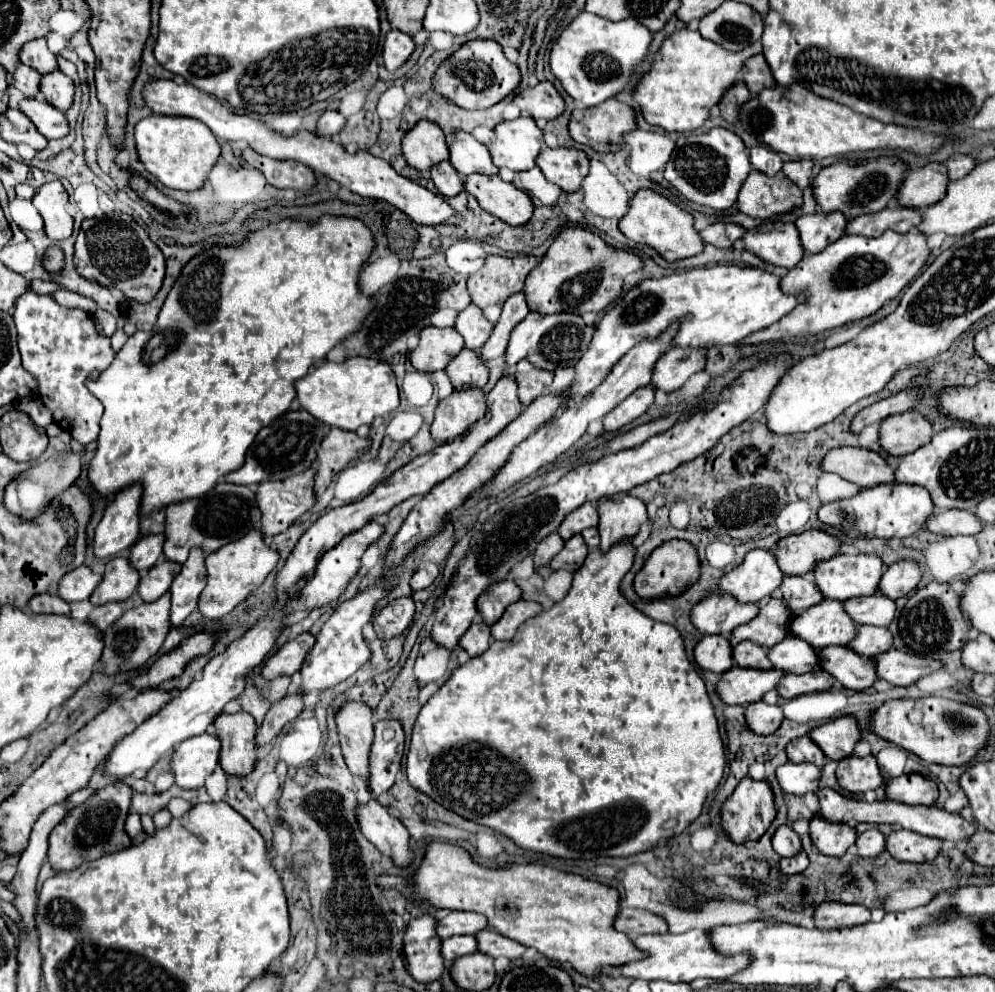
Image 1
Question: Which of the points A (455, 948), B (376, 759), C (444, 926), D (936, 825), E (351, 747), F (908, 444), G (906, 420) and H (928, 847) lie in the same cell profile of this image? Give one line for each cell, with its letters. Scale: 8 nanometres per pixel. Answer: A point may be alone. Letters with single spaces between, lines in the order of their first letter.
A
B
C
D
E
F G
H

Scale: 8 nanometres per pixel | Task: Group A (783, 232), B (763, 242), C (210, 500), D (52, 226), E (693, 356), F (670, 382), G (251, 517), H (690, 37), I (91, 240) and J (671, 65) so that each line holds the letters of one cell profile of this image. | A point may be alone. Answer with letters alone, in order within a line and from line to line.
A B
C G
D
E F
H J
I

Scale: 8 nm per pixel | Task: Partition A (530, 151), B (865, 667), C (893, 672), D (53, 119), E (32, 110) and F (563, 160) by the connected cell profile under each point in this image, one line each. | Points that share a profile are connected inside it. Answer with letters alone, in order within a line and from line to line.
A
B
C
D E
F

